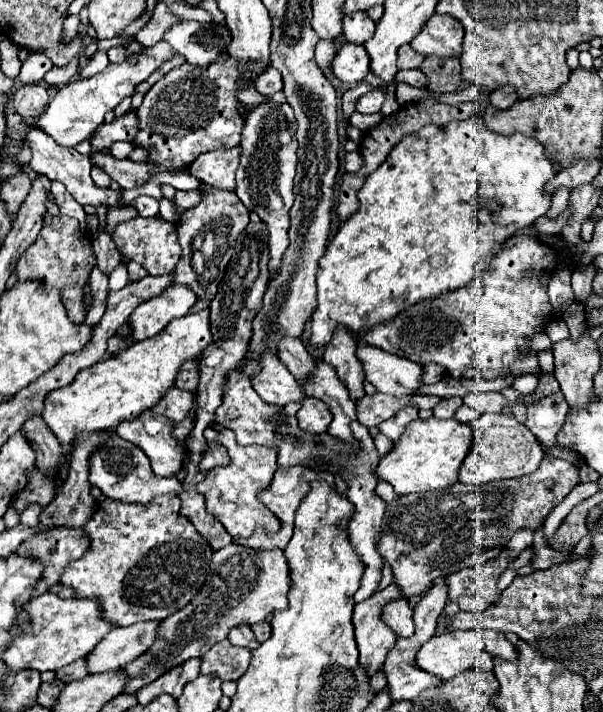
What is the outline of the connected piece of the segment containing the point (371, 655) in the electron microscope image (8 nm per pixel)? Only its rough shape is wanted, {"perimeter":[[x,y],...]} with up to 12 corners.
{"perimeter":[[392,583],[354,605],[354,633],[370,677],[396,635],[382,625],[386,601],[402,597]]}

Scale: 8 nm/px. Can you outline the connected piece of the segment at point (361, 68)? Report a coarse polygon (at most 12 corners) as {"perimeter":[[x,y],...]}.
{"perimeter":[[346,43],[332,61],[342,83],[356,85],[370,73],[362,45]]}

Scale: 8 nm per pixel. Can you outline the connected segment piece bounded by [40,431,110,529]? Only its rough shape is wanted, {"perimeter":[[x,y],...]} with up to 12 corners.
{"perimeter":[[108,431],[82,433],[68,477],[42,511],[46,527],[84,527],[96,511],[88,457]]}

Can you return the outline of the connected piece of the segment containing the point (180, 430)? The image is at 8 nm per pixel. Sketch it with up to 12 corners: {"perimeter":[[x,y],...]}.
{"perimeter":[[194,409],[182,425],[174,425],[174,437],[186,443],[190,437],[190,425],[194,425]]}

